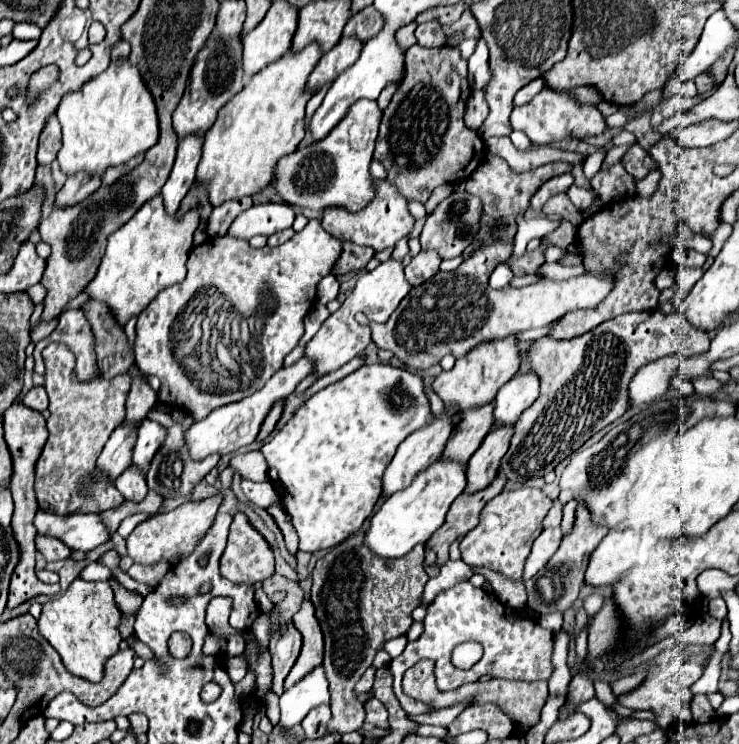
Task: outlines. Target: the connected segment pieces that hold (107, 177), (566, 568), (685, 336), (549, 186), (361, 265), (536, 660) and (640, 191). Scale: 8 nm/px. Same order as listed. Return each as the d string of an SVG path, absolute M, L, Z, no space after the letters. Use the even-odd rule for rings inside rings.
M142 154L140 156L136 156L136 158L132 158L128 164L118 164L118 166L110 166L106 172L104 172L104 176L102 176L102 186L108 186L108 184L112 184L114 180L118 180L122 174L126 174L136 162L140 162L142 160Z
M578 500L574 526L568 534L562 536L558 552L550 558L550 562L536 576L532 576L528 582L524 582L524 586L528 590L528 608L536 610L538 614L564 612L566 608L570 608L574 604L574 600L578 598L580 588L584 586L584 572L586 572L586 566L590 560L590 554L600 544L600 540L608 534L608 530L610 528L606 528L606 526L594 524L590 518L588 506L582 500Z
M660 310L616 316L572 340L540 338L530 350L532 372L538 372L540 378L540 396L516 422L516 432L500 470L512 482L552 472L558 462L630 408L628 384L644 364L670 354L680 358L704 354L708 344L710 340L704 332Z
M560 174L560 176L556 176L556 178L550 178L550 180L544 182L544 184L538 188L538 192L532 196L530 206L532 206L534 210L542 210L542 206L544 206L544 202L546 202L548 198L552 198L552 196L556 196L556 194L560 194L560 192L566 192L566 190L572 186L572 182L574 182L572 174Z
M344 242L344 252L338 260L338 264L334 266L334 274L348 274L352 270L364 270L368 260L374 256L372 248L362 248L350 242Z
M468 580L460 582L436 596L432 606L428 608L426 620L424 620L424 632L416 642L408 642L406 650L390 662L390 670L394 674L394 694L400 700L402 708L408 714L426 714L432 708L426 702L414 700L406 696L400 688L402 676L408 670L408 666L414 666L422 658L432 658L436 662L436 686L438 690L456 690L462 684L476 682L486 674L498 676L498 678L512 678L512 680L548 680L552 674L552 646L554 646L554 634L546 628L542 628L536 620L530 616L506 608L498 598L490 596L488 592L474 588ZM514 616L514 618L512 618ZM474 640L482 644L484 656L474 668L470 670L458 670L450 662L450 652L454 646Z
M652 170L644 180L640 180L636 184L636 194L638 196L650 196L656 192L656 186L658 186L658 170Z

